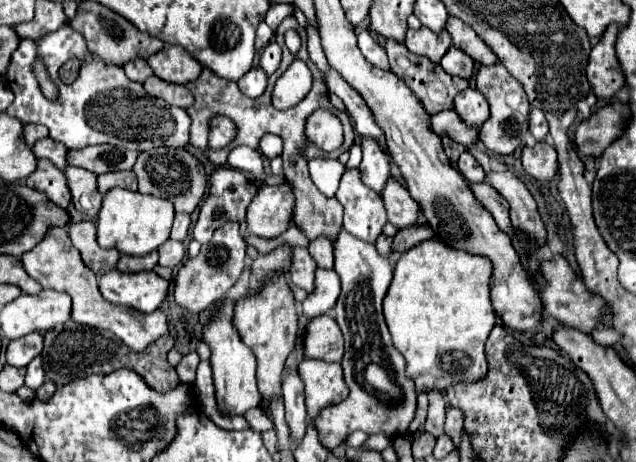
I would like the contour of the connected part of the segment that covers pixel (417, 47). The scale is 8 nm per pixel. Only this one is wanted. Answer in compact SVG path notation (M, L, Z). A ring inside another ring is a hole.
M421 26L419 30L409 28L407 38L405 38L405 46L417 56L427 56L433 62L439 62L451 46L451 36L447 30L435 34L425 26Z

